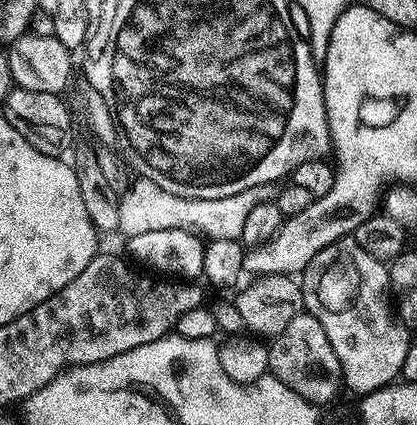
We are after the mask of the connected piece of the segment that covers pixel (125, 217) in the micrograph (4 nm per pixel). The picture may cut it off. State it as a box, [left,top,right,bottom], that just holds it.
[118,177,279,241]

